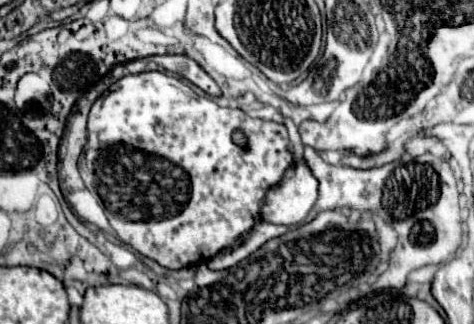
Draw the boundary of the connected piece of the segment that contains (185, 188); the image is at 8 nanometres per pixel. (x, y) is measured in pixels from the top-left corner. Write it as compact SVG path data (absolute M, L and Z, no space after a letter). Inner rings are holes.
M158 70L156 72L142 72L142 74L128 74L108 88L106 96L102 98L102 104L100 104L100 100L96 100L92 104L92 110L88 116L88 140L86 140L84 150L80 154L80 160L78 160L78 170L80 170L80 176L86 184L86 188L94 190L100 196L102 206L104 206L104 214L106 214L112 230L118 234L118 238L124 244L130 244L142 256L156 260L160 266L164 266L168 270L180 270L180 268L186 268L192 264L208 262L220 250L228 248L242 234L246 234L254 226L256 218L260 216L260 206L262 206L262 200L266 196L266 190L270 186L274 186L276 182L280 182L280 178L284 176L288 166L294 162L292 152L290 152L288 132L282 124L260 120L260 118L250 118L246 112L242 112L238 108L224 108L213 100L214 97L216 96L199 96L180 78L168 76L168 74L158 72ZM236 130L244 132L246 146L238 146L234 142Z

